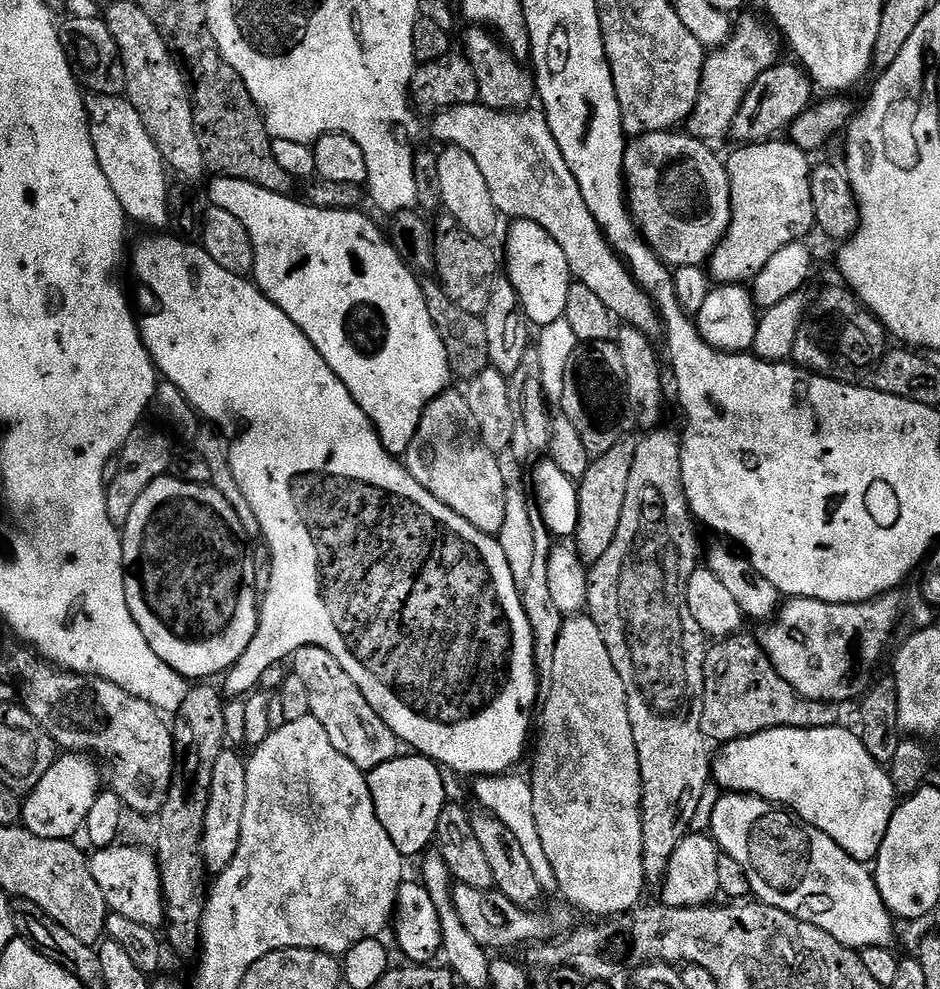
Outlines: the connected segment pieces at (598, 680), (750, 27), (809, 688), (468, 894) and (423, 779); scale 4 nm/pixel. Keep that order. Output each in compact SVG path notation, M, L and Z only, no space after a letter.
M577 614L565 619L562 634L558 638L558 650L554 650L554 678L550 690L543 697L542 712L544 721L539 721L540 745L536 748L536 761L532 764L530 783L534 794L534 818L538 822L538 838L542 842L542 850L546 850L546 858L550 858L550 866L554 866L554 878L559 895L564 895L576 908L589 912L594 918L616 918L628 914L641 903L640 895L646 889L644 879L644 843L642 842L642 786L640 780L640 763L638 750L634 746L634 734L630 726L630 710L626 698L626 686L622 686L622 678L618 678L618 670L614 670L614 662L610 658L610 650L606 650L606 642L602 638L602 630L592 621L591 615Z
M741 15L735 21L731 38L723 48L717 48L704 61L703 86L700 97L691 116L686 121L687 135L698 140L713 142L727 137L732 131L732 123L746 98L746 94L766 70L770 70L781 59L780 48L776 45L778 36L767 23L752 16Z
M893 590L884 593L883 596L876 596L873 600L863 600L861 604L831 604L830 602L822 602L821 600L802 600L799 598L792 598L783 605L778 617L773 619L767 625L768 628L764 633L758 636L760 645L764 647L764 652L770 658L770 662L778 674L782 674L782 678L786 678L786 682L790 682L790 686L794 686L794 690L802 698L807 700L817 700L823 704L834 704L837 706L843 705L843 700L856 700L865 695L871 689L874 683L874 677L877 675L876 667L884 660L884 651L888 648L888 643L892 640L892 635L896 632L896 623L901 623L902 620L902 604L900 608L900 595L899 591Z
M457 883L452 890L452 901L463 925L466 926L466 931L474 938L474 942L478 942L485 950L516 948L519 944L531 946L553 935L551 922L542 913L536 912L540 910L518 906L497 890L483 892L474 886Z
M402 754L390 762L382 762L382 766L367 773L374 810L382 826L386 826L386 834L390 834L394 846L398 846L400 855L405 858L416 856L419 852L427 853L428 843L435 838L440 828L444 803L448 800L443 774L441 765L429 756L419 754Z

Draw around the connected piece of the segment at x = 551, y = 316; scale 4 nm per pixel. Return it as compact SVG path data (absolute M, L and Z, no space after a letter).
M512 220L509 225L509 228L508 225L506 228L506 236L508 232L508 272L506 272L506 278L514 286L525 316L533 325L538 324L537 326L558 322L559 319L564 318L564 311L568 308L568 290L574 283L572 271L566 262L566 254L562 254L562 246L558 246L558 242L554 242L554 238L550 238L550 234L546 234L546 230L542 230L542 226L538 226L538 222Z

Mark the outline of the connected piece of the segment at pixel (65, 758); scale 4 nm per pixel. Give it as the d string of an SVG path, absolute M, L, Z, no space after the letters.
M88 754L61 755L39 786L27 793L22 804L23 827L38 838L71 841L75 832L87 825L94 802L100 797L99 767L101 765Z

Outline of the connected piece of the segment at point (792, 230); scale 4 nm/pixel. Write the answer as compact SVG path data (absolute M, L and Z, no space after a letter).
M784 138L765 140L763 144L745 144L737 147L732 157L727 157L726 167L732 190L732 222L724 241L712 252L710 276L717 285L752 282L774 254L784 246L805 239L808 231L816 228L812 170L809 153Z

